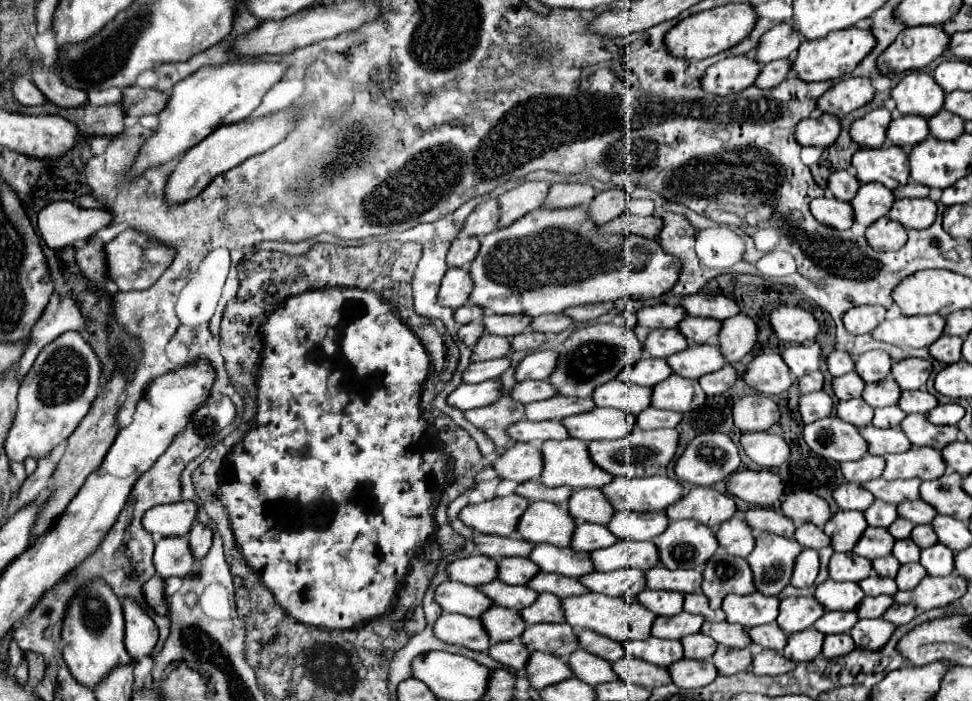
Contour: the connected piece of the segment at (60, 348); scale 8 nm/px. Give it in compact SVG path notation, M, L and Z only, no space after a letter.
M65 332L47 344L19 388L19 408L15 422L5 438L5 452L9 460L23 462L25 458L43 458L57 444L67 440L71 432L89 412L93 400L99 394L103 366L91 346L79 332Z

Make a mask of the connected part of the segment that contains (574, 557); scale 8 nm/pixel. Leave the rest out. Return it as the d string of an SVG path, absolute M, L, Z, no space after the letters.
M535 544L529 560L535 562L543 572L555 572L569 578L579 578L593 572L589 554L577 552L573 548L557 548L553 544Z

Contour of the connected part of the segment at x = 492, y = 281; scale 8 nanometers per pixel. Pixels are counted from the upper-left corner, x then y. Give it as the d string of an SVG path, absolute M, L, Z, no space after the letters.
M567 208L567 210L533 210L529 216L523 216L523 220L517 220L517 224L511 224L509 228L499 228L493 230L491 234L483 236L481 240L481 250L471 262L471 280L473 280L473 292L469 296L471 304L477 304L481 308L491 310L493 314L527 314L527 316L539 316L539 314L551 314L551 312L563 312L569 306L579 306L579 304L591 304L591 302L613 302L619 298L633 298L633 300L645 300L645 298L657 298L665 294L669 288L673 288L673 280L677 280L677 264L657 248L655 240L647 240L641 236L627 236L623 238L615 248L613 254L599 254L599 238L605 238L599 234L595 224L589 224L589 216L585 216L585 208Z

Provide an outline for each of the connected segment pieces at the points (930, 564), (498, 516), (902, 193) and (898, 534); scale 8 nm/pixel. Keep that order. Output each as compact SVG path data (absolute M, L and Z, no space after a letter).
M933 544L921 550L921 566L929 576L949 576L953 572L953 552L943 548L943 544Z
M509 494L503 498L491 498L475 506L465 506L459 512L459 518L465 526L481 534L499 534L511 536L517 528L517 520L529 502L523 496Z
M905 184L905 186L899 186L893 190L895 198L925 198L929 196L929 188L925 188L923 184Z
M897 518L887 530L889 530L889 534L891 534L893 538L901 540L901 538L907 538L907 536L909 536L909 532L913 530L913 524L909 524L909 520L901 520L901 518Z

